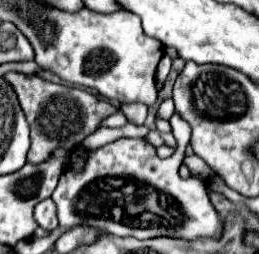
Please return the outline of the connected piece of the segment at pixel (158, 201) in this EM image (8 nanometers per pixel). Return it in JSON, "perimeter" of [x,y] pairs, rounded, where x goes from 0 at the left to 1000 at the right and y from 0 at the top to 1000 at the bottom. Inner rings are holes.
{"perimeter":[[[676,441],[653,472],[664,528],[687,551],[680,598],[625,630],[602,583],[556,543],[463,543],[347,591],[332,646],[309,677],[247,669],[208,748],[216,850],[239,906],[286,890],[347,890],[402,906],[432,929],[517,929],[517,937],[764,937],[857,921],[857,866],[826,835],[795,724],[757,701],[695,701],[687,661],[710,630],[710,591],[734,559],[734,496]]]}

